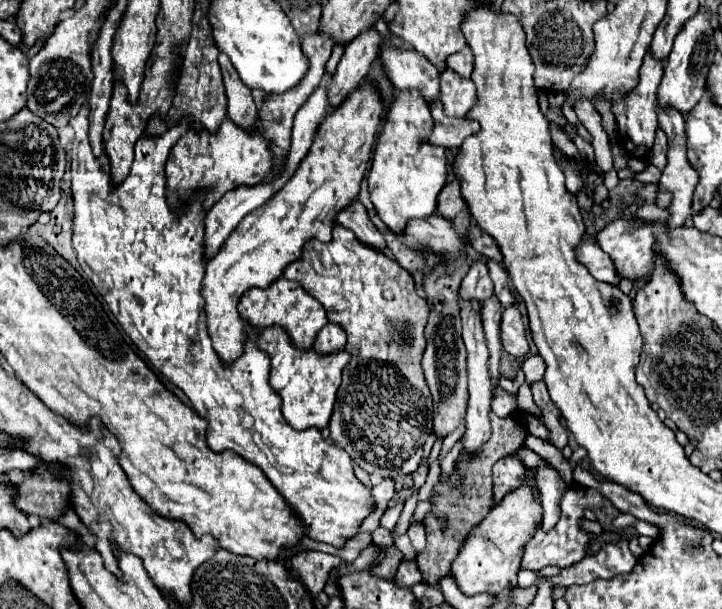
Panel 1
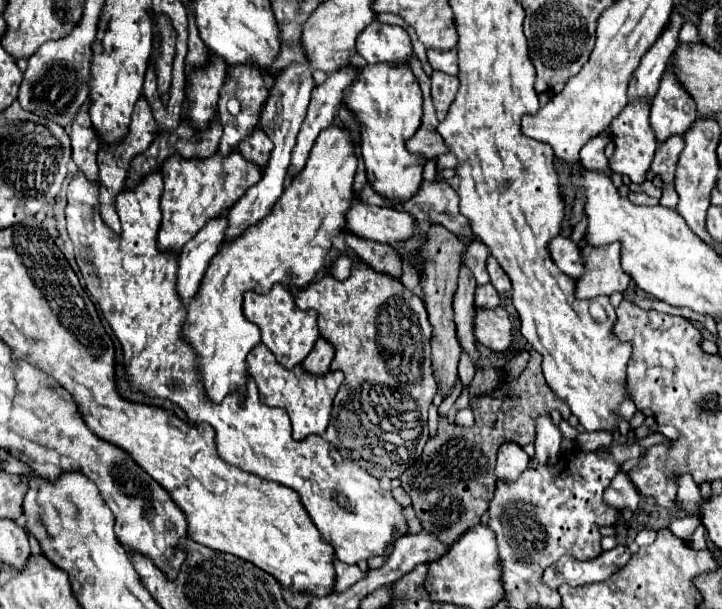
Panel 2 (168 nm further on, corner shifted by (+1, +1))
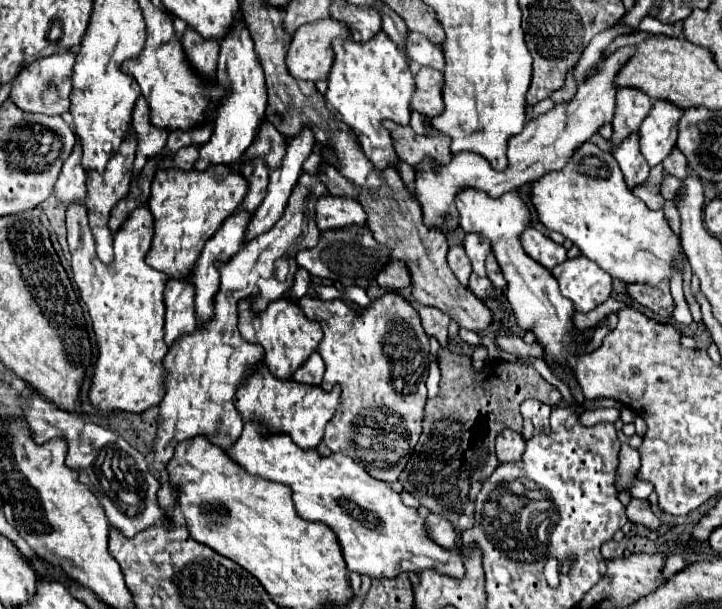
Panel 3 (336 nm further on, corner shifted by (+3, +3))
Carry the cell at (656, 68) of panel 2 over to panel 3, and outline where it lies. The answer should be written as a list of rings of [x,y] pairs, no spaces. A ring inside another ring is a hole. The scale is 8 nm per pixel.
[[[619,87],[617,89],[617,107],[615,107],[615,119],[613,119],[613,137],[611,145],[615,147],[621,143],[627,135],[639,129],[643,119],[647,117],[651,109],[651,99],[633,87]]]

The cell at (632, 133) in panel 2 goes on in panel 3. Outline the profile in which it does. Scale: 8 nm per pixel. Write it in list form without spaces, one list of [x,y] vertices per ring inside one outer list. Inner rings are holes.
[[[633,133],[625,143],[619,143],[613,149],[613,157],[619,163],[625,177],[625,185],[629,189],[633,189],[635,185],[647,179],[649,165],[645,163],[645,157],[641,155],[641,149],[639,149],[639,133]]]

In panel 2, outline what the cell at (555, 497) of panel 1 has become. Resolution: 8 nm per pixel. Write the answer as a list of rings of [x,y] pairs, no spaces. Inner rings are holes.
[[[541,415],[535,421],[535,457],[533,461],[543,461],[543,463],[553,463],[555,457],[561,453],[561,431],[553,425],[549,415]]]

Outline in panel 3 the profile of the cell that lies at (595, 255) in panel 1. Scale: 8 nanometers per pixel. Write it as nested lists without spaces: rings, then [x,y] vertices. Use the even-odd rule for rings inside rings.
[[[539,229],[523,231],[521,241],[523,241],[527,255],[531,255],[537,263],[541,263],[547,269],[553,269],[567,261],[567,249],[563,245],[557,245],[555,241],[551,241]]]

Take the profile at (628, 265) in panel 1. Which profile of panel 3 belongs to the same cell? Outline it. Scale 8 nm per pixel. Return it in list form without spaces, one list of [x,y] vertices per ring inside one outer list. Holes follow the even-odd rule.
[[[579,255],[553,269],[561,295],[575,303],[577,311],[591,311],[611,297],[613,277],[591,259]]]

